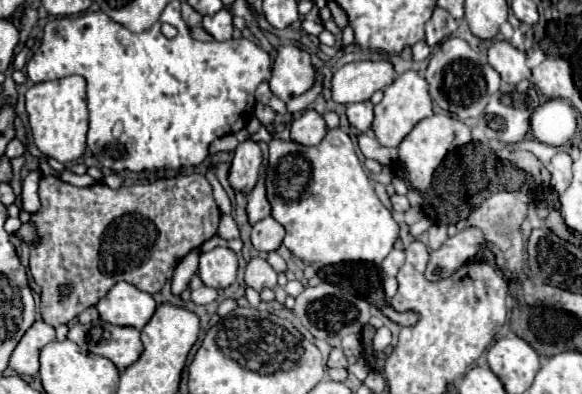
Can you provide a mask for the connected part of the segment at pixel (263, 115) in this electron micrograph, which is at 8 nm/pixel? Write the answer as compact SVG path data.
M257 103L257 105L255 105L255 117L257 117L263 125L269 125L269 123L273 123L273 119L275 119L275 111L273 111L271 107L263 105L263 103Z

